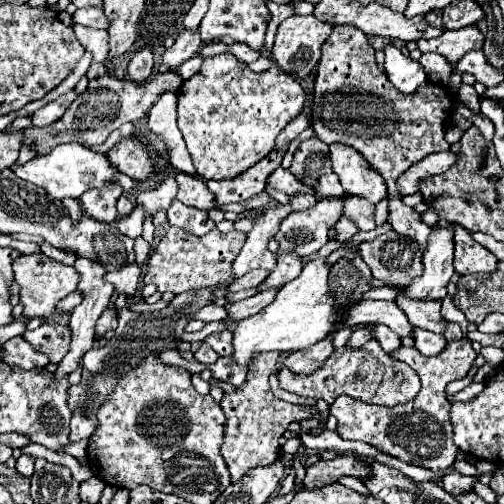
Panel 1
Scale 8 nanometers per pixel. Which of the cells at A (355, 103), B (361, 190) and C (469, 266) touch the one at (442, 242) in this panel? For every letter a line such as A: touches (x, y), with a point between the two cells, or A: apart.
A: touches (428, 238)
B: apart
C: touches (453, 246)

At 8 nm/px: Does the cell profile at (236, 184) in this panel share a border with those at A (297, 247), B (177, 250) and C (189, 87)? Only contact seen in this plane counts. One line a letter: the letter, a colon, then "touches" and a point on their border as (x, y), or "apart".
A: apart
B: apart
C: touches (263, 157)

